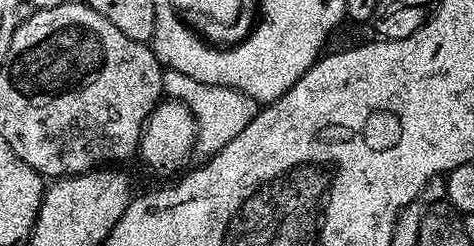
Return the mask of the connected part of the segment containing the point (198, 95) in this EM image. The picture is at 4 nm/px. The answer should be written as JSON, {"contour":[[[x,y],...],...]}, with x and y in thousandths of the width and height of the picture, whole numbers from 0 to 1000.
{"contour":[[[344,280],[342,358],[352,402],[369,415],[388,415],[392,435],[409,459],[418,508],[407,622],[441,634],[464,618],[481,569],[506,553],[523,504],[542,472],[549,419],[532,390],[506,374],[498,358],[458,350],[456,341],[422,341],[422,325],[405,325],[405,309],[388,309],[388,293]]]}

